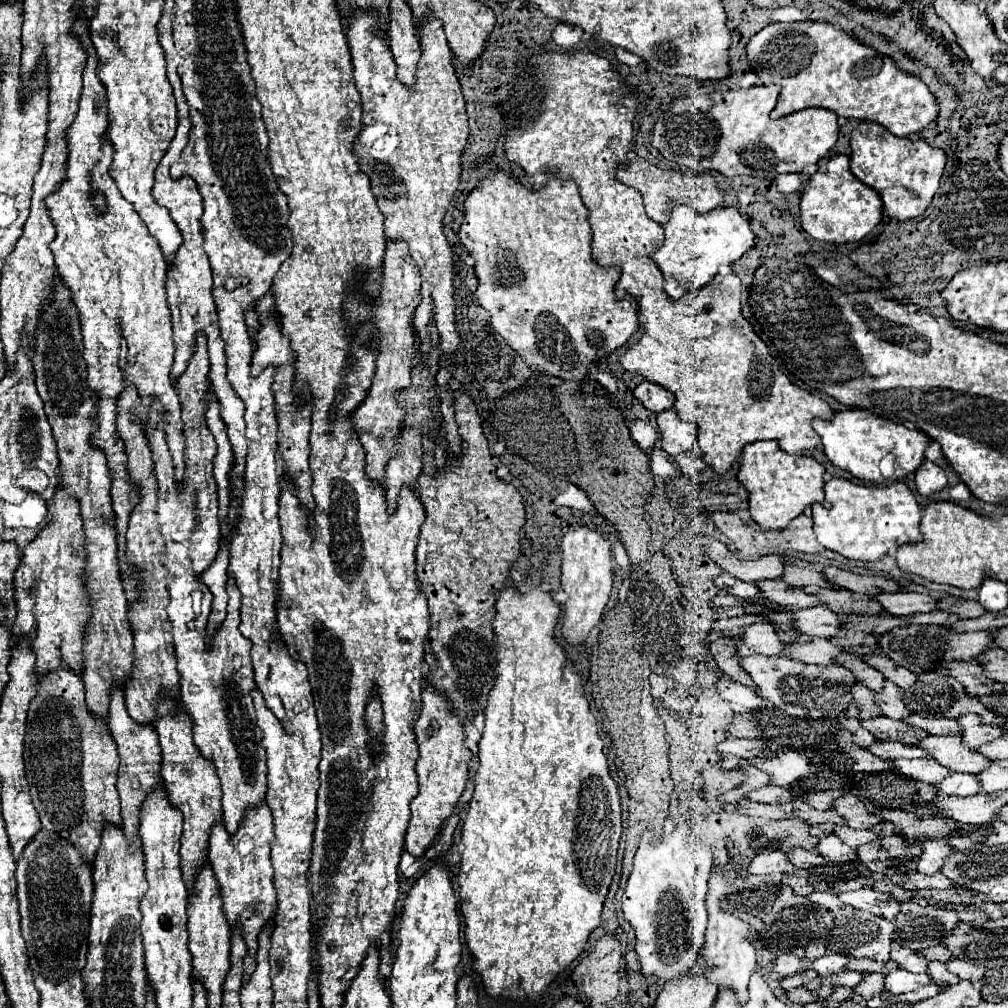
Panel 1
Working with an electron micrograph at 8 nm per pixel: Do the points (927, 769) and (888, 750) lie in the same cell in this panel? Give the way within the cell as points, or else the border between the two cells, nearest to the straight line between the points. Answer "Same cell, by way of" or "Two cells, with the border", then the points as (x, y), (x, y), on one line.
Two cells, with the border (892, 761), (895, 759), (902, 758), (925, 758), (929, 755)

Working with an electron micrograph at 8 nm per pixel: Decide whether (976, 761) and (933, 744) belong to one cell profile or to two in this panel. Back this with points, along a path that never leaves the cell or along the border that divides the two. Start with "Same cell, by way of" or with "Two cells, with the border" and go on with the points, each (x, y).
Same cell, by way of (967, 756)

